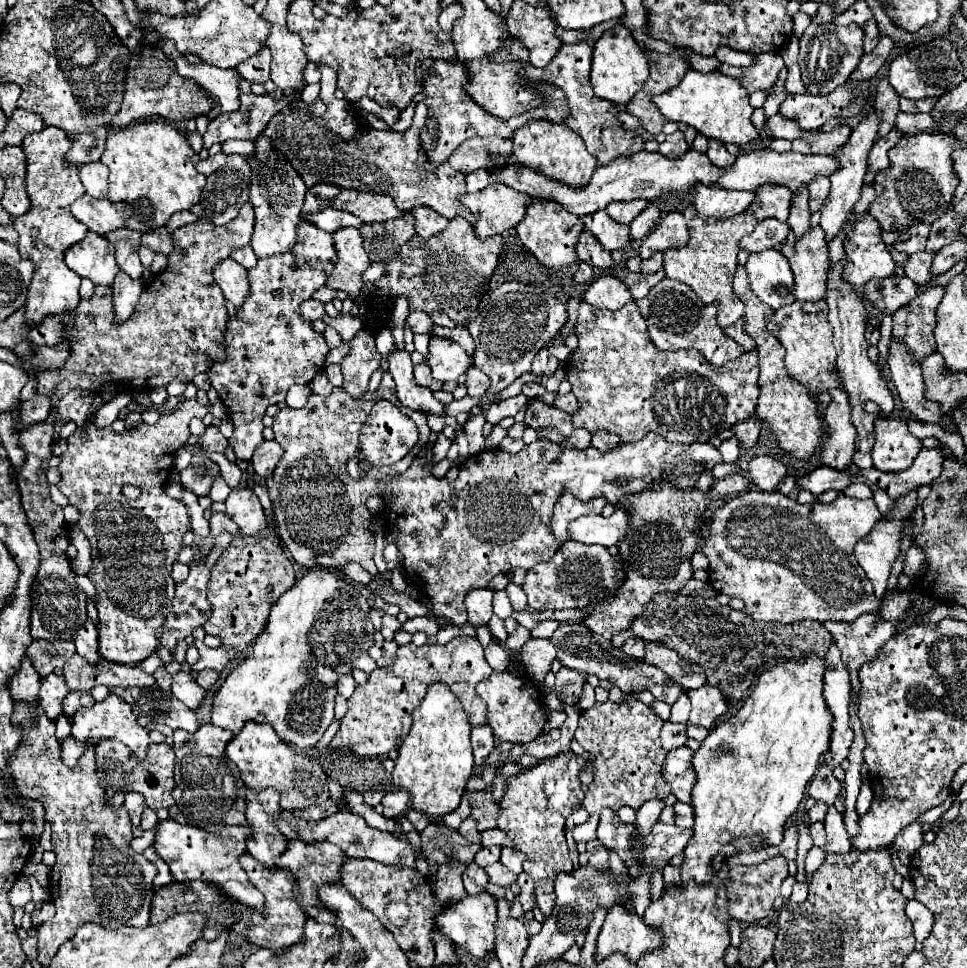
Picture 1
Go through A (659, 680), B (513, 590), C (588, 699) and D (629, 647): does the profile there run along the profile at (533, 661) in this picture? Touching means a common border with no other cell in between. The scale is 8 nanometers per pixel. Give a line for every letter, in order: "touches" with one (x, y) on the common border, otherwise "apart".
A: touches (554, 646)
B: apart
C: apart
D: apart

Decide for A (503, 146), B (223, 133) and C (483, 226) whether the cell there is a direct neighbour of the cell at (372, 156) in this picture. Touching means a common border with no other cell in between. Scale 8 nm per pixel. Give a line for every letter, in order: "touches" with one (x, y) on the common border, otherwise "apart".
A: touches (455, 169)
B: touches (273, 116)
C: touches (467, 207)

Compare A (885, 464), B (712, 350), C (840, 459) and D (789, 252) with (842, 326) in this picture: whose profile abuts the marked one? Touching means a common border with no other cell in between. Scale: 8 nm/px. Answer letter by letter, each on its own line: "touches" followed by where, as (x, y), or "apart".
A: touches (874, 434)
B: apart
C: touches (851, 424)
D: touches (826, 284)

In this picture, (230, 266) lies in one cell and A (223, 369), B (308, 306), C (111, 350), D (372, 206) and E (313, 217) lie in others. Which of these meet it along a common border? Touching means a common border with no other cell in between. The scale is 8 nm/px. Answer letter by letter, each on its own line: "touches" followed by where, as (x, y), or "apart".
A: touches (248, 288)
B: apart
C: touches (214, 278)
D: apart
E: apart

